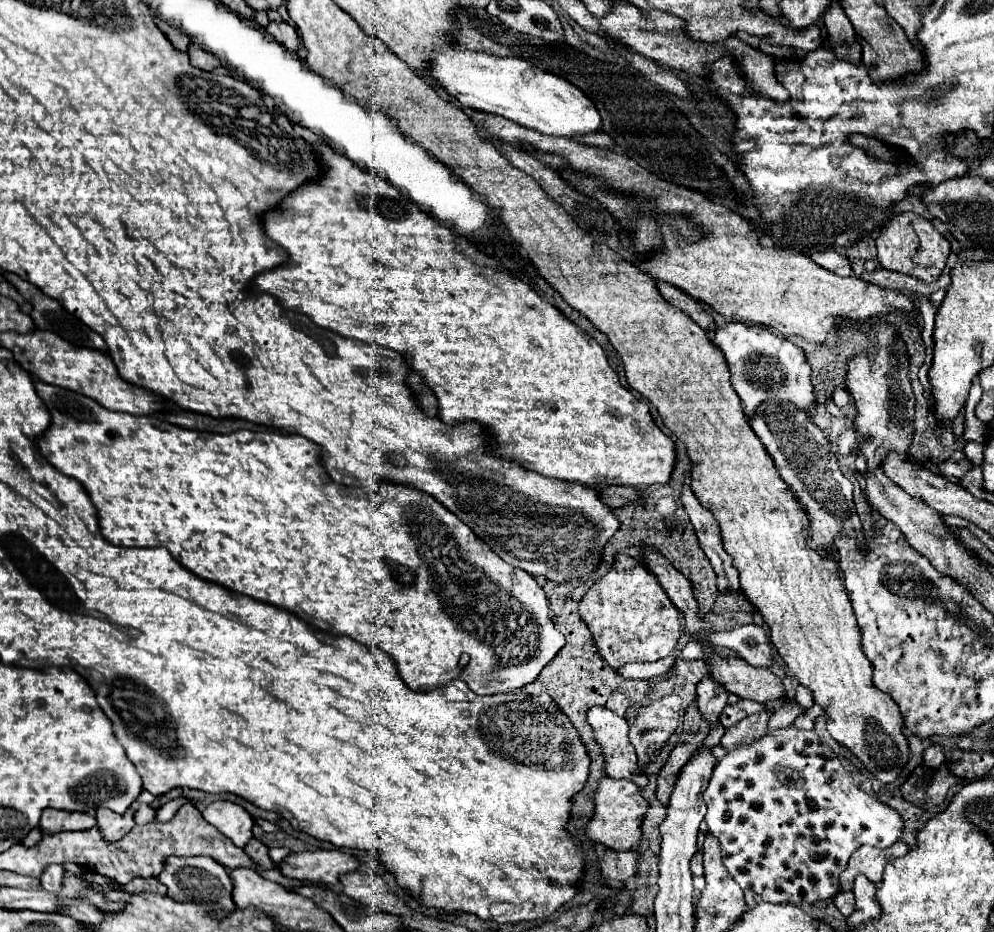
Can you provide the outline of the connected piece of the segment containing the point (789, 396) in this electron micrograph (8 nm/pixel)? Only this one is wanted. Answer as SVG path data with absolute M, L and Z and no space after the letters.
M730 323L722 329L716 329L714 345L722 349L730 365L730 381L744 403L746 415L752 415L754 409L766 399L790 401L808 415L816 409L816 395L812 391L810 367L806 363L806 357L786 337L774 335L768 329L748 327L744 323Z

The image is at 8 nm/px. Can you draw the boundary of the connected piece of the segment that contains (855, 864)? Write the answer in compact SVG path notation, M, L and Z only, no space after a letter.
M904 841L894 843L894 847L890 847L890 849L860 847L860 849L854 851L854 855L850 857L846 871L842 873L840 887L842 887L842 889L850 889L856 873L864 873L872 883L880 883L880 881L882 881L884 865L886 865L890 859L902 857L902 855L906 855L906 853L908 853L908 845L906 845Z

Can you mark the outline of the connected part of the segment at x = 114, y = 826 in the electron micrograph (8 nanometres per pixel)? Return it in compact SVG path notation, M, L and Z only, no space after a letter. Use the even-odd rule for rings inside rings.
M130 807L124 815L112 813L110 809L98 809L96 821L98 821L98 831L102 831L102 837L108 843L120 841L136 825L134 823L134 807Z

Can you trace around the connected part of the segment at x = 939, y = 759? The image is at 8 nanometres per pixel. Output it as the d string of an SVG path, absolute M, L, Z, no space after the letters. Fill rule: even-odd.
M932 745L924 751L924 759L922 759L922 765L928 767L928 769L938 769L942 763L946 761L944 757L944 749L940 745Z

